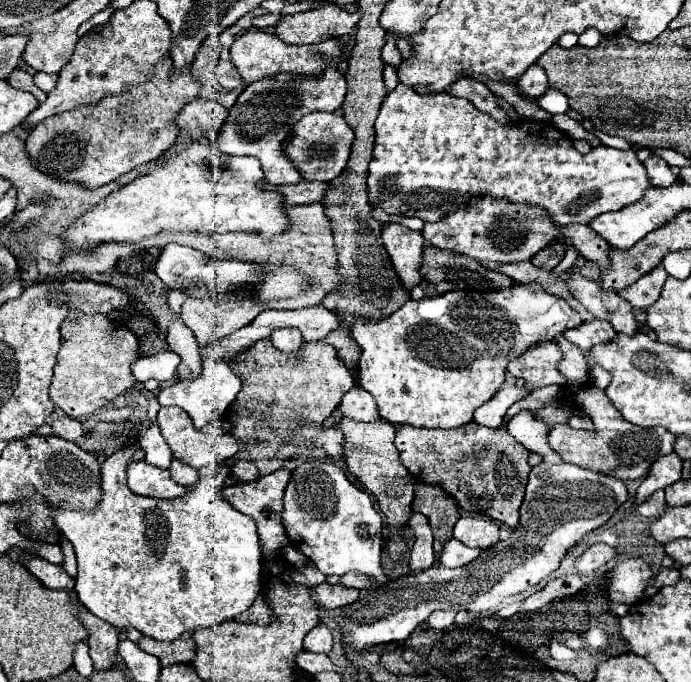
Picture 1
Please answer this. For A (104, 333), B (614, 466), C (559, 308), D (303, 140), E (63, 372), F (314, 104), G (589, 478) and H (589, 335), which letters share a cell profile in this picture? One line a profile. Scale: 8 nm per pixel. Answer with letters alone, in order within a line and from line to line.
A E
B
C
D
F
G
H

